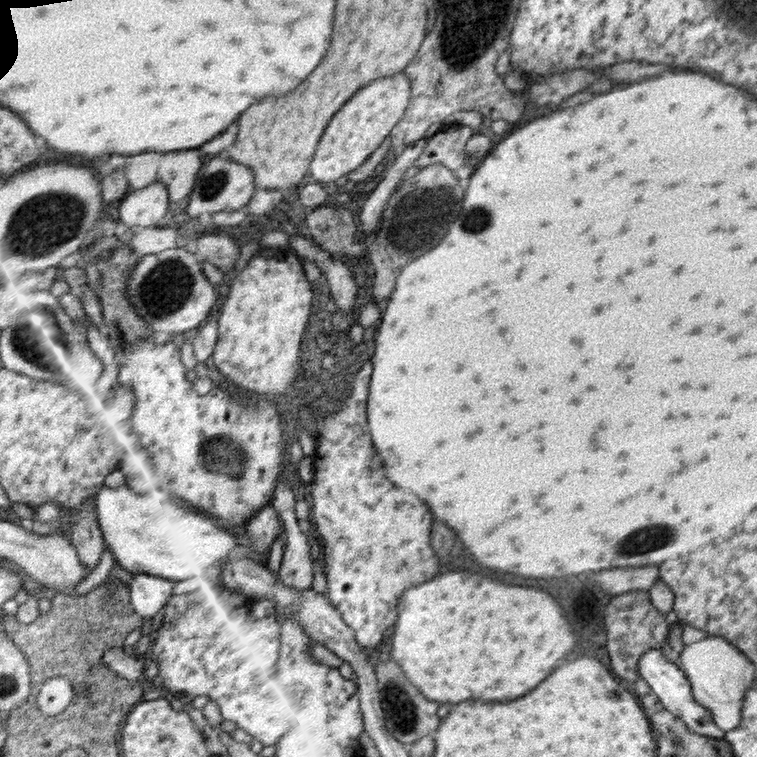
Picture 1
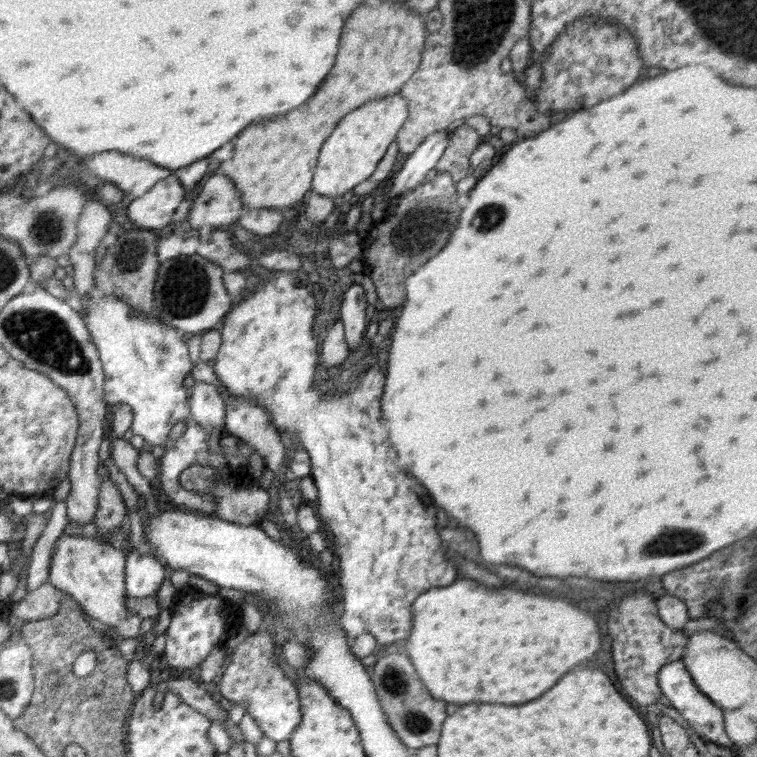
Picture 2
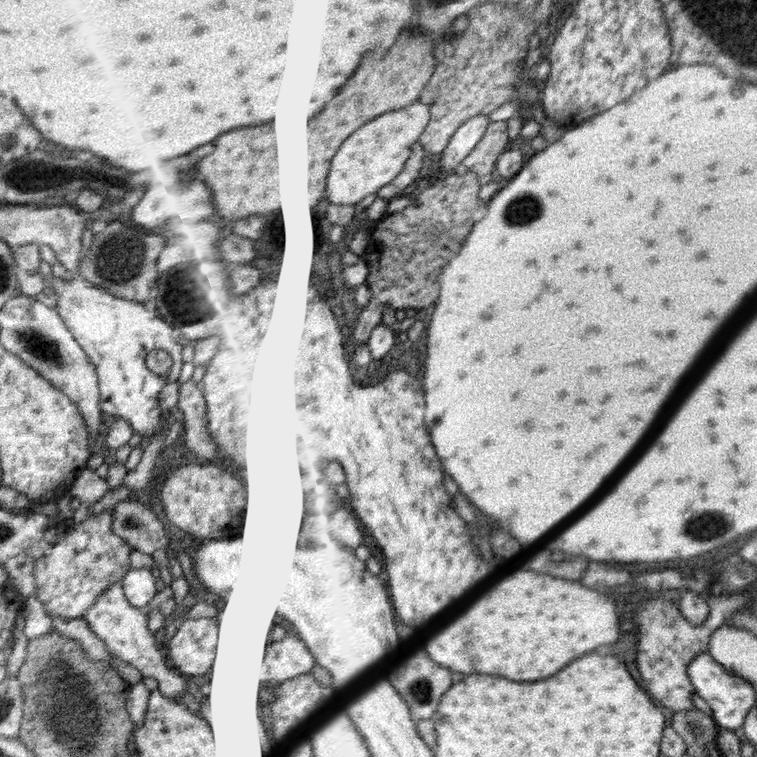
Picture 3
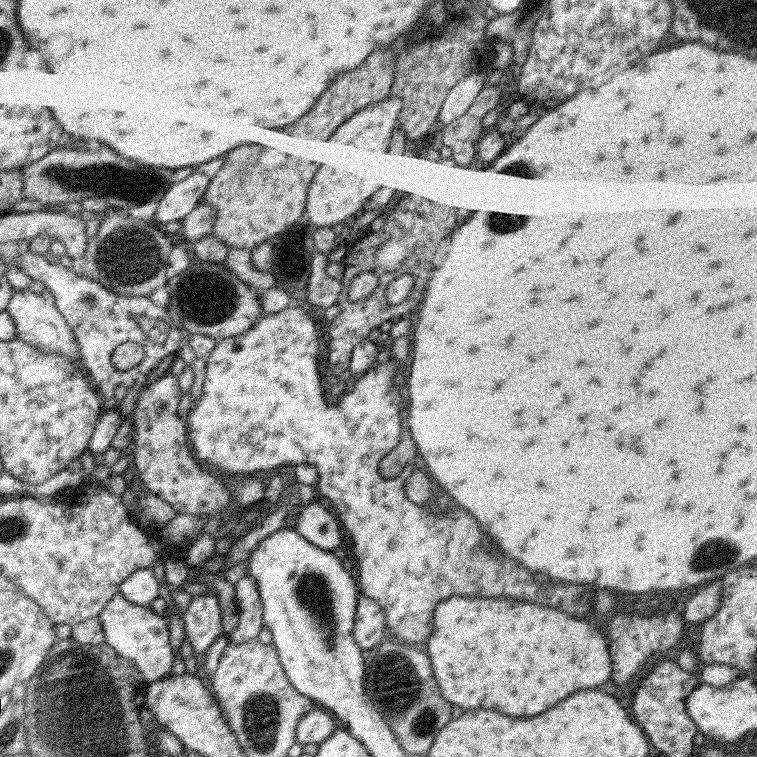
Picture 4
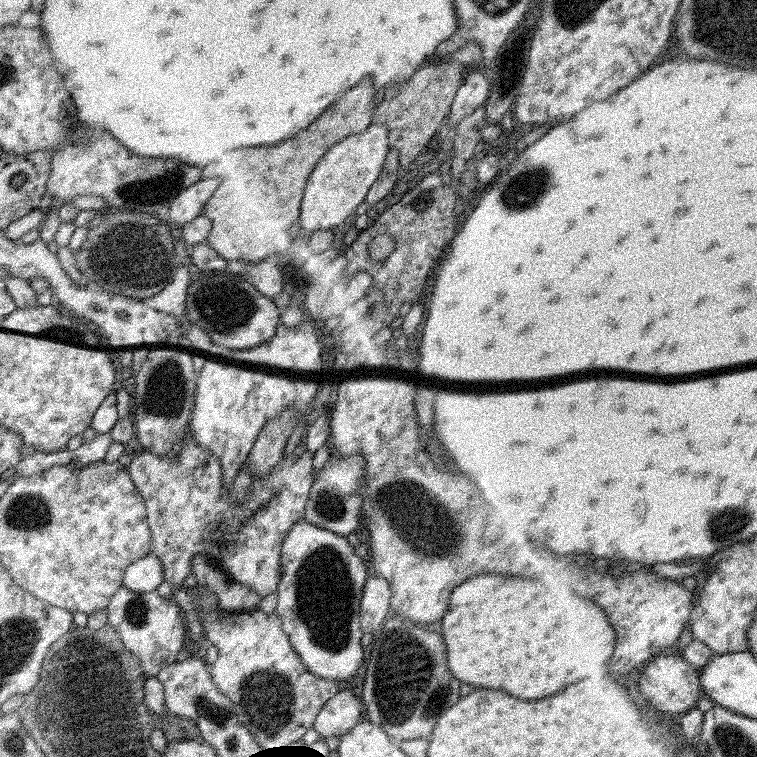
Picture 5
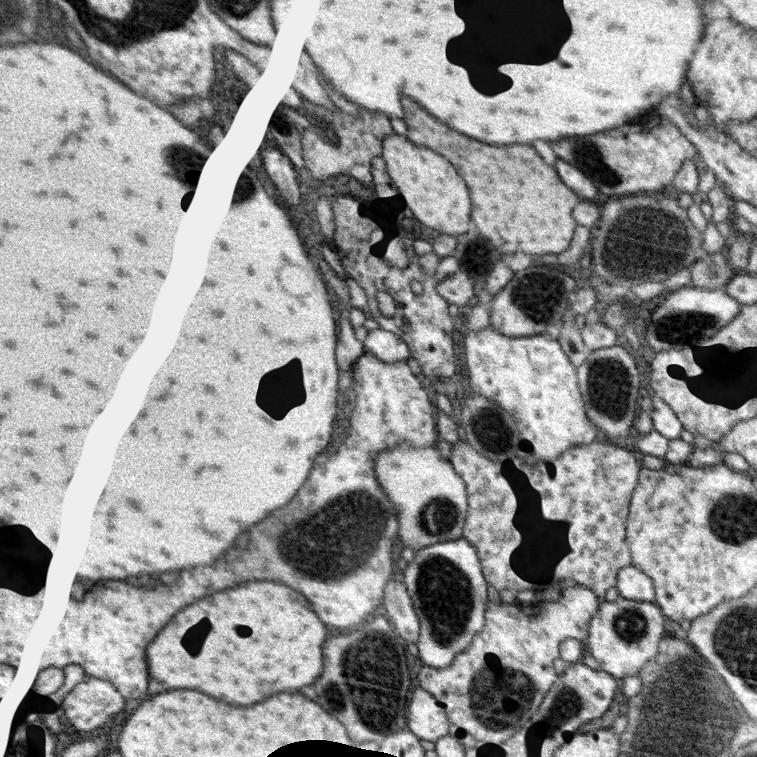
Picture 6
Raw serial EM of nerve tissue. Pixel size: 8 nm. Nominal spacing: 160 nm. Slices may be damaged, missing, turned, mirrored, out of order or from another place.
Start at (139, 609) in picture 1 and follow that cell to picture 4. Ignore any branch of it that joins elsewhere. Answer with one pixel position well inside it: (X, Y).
(142, 589)

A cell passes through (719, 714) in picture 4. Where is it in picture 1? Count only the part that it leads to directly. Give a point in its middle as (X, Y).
(670, 683)

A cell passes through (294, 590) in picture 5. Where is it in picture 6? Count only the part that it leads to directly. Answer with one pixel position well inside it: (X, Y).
(449, 593)

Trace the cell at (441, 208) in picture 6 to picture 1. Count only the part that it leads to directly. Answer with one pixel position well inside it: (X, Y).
(365, 123)

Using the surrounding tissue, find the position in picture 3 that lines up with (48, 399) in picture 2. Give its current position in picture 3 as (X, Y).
(51, 412)

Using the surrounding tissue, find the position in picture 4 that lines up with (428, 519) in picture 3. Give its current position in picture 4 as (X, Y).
(396, 518)

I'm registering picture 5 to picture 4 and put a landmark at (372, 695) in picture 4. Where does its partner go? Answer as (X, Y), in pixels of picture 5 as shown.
(377, 684)

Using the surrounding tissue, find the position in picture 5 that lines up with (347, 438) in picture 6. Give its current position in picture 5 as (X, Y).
(423, 417)

